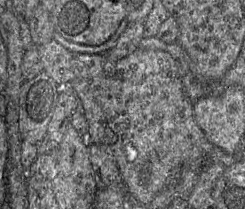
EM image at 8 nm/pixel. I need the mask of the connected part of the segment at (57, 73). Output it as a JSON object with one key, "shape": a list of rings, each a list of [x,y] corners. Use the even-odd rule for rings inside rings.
{"shape":[[[54,39],[37,46],[37,49],[43,72],[58,86],[69,86],[72,79],[72,53]]]}

